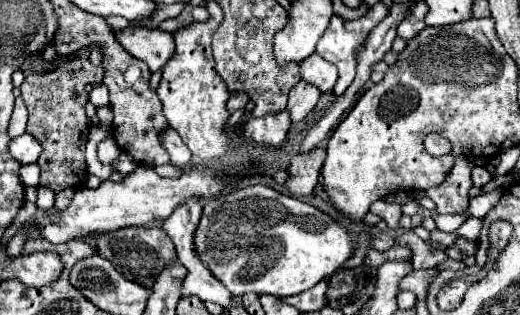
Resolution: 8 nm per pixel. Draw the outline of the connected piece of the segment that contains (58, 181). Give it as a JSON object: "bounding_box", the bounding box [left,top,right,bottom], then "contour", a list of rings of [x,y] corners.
{"bounding_box":[21,49,101,193],"contour":[[[79,49],[79,55],[73,63],[61,65],[51,73],[31,73],[21,85],[21,97],[29,111],[27,133],[33,135],[41,145],[43,153],[39,157],[41,167],[41,185],[59,193],[67,187],[81,187],[87,181],[87,167],[83,146],[87,141],[87,127],[91,121],[85,115],[87,91],[85,85],[101,81],[101,67],[89,61],[89,49]]]}

